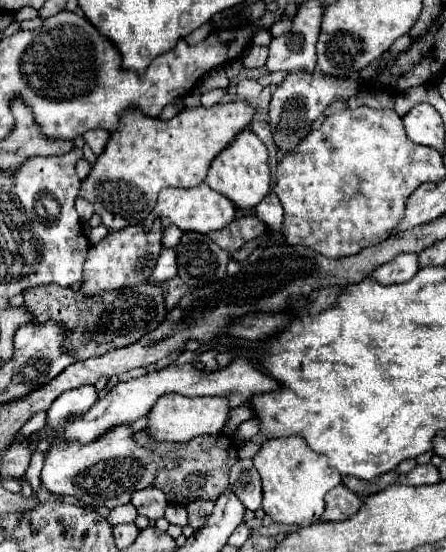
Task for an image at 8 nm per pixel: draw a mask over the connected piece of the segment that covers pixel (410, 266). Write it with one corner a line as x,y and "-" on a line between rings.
399,254
387,264
377,266
367,274
367,278
379,282
379,284
401,284
415,276
417,272
417,254

